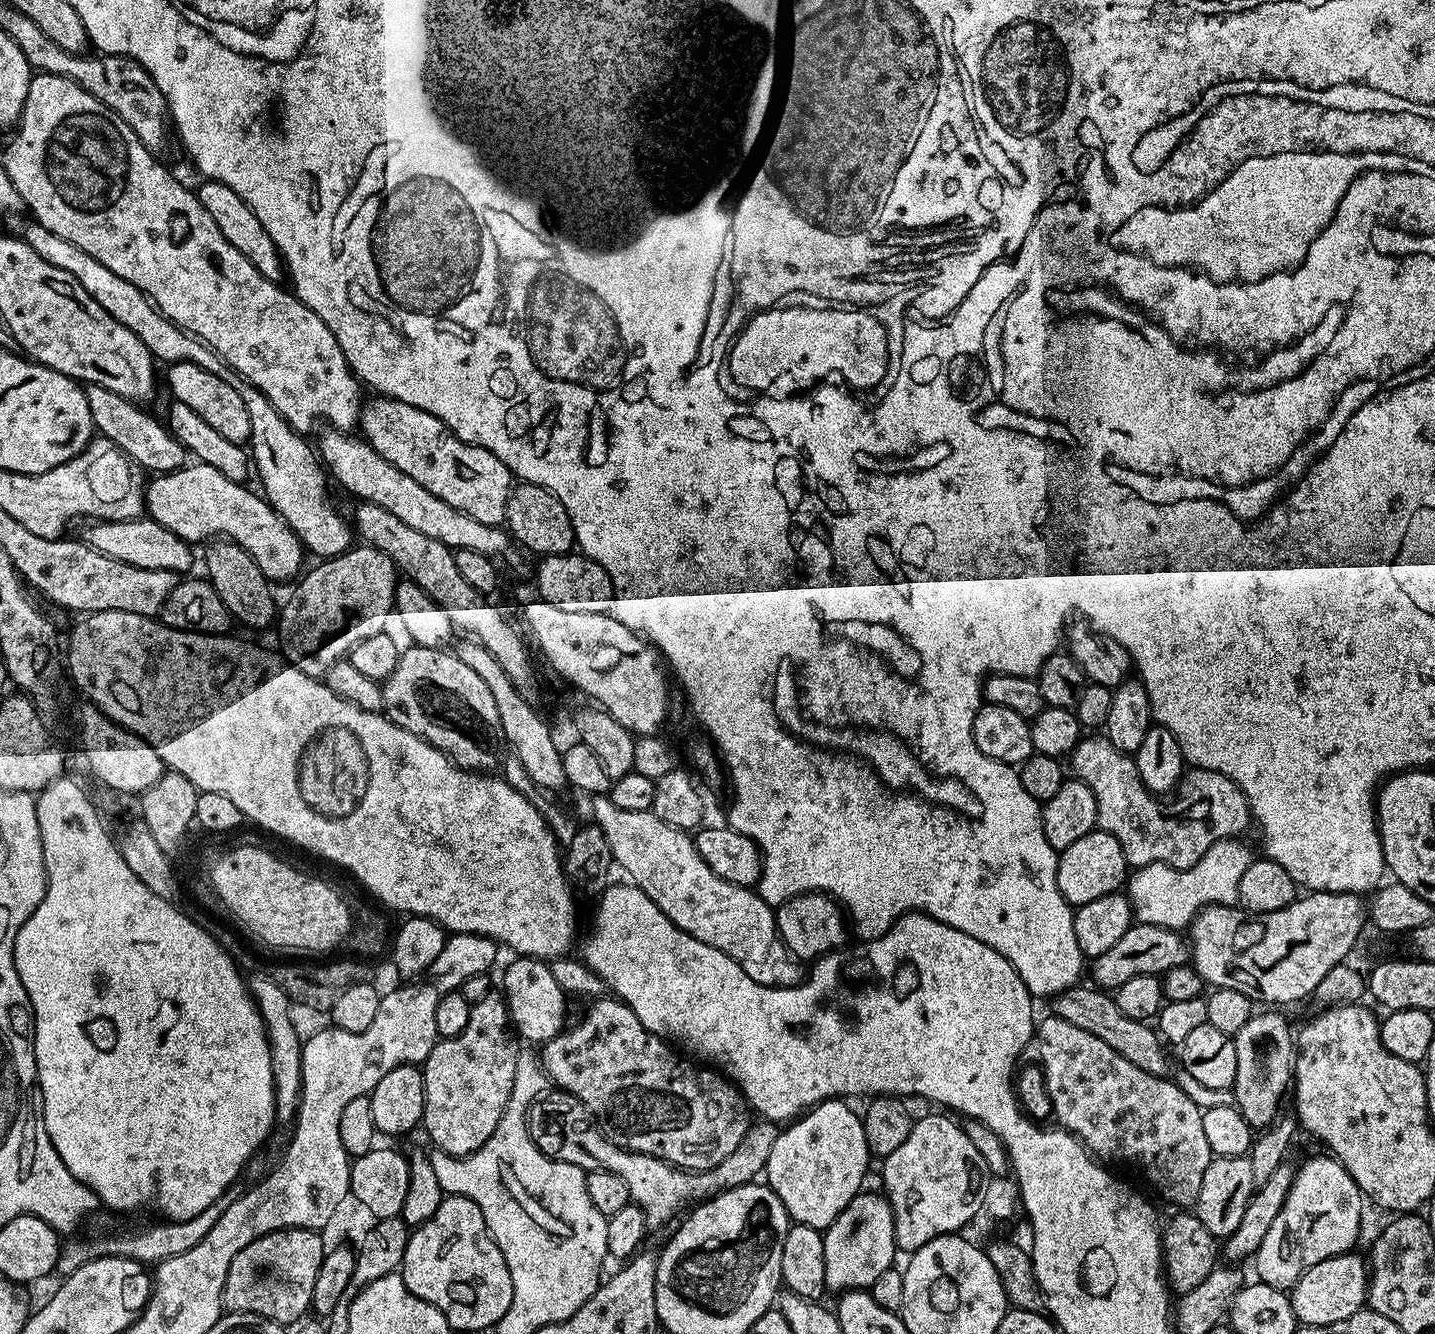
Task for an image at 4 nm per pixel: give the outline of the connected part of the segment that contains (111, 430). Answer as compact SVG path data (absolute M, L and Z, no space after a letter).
M87 385L83 389L88 407L88 418L93 429L101 437L123 452L137 468L148 474L174 474L186 464L186 453L183 446L172 437L163 419L155 420L148 412L143 412L139 403L127 400L125 396L106 390L106 386Z

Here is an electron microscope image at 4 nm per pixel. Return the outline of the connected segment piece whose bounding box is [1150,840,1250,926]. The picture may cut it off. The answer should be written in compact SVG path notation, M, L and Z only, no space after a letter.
M1222 840L1214 842L1202 858L1189 868L1168 868L1165 872L1158 872L1158 882L1156 888L1150 893L1150 906L1156 908L1154 914L1150 914L1151 920L1157 920L1159 924L1165 926L1183 926L1191 925L1193 916L1196 916L1204 908L1208 908L1214 902L1236 902L1238 901L1238 882L1240 876L1246 874L1246 866L1250 863L1248 848L1244 842L1233 842L1232 840Z

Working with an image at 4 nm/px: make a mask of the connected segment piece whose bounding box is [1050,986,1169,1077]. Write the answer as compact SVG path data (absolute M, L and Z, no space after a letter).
M1095 986L1084 987L1068 988L1064 992L1059 992L1057 996L1051 997L1051 1015L1070 1022L1070 1026L1078 1026L1078 1030L1086 1030L1086 1034L1094 1034L1094 1038L1106 1042L1110 1050L1118 1050L1118 1054L1122 1054L1126 1062L1134 1062L1138 1070L1146 1070L1146 1074L1167 1077L1168 1056L1164 1053L1166 1044L1159 1031L1151 1023L1126 1018L1126 1014L1118 1010L1115 999L1107 991Z

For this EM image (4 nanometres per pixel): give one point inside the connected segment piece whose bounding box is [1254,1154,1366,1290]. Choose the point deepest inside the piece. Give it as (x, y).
(1320, 1219)

